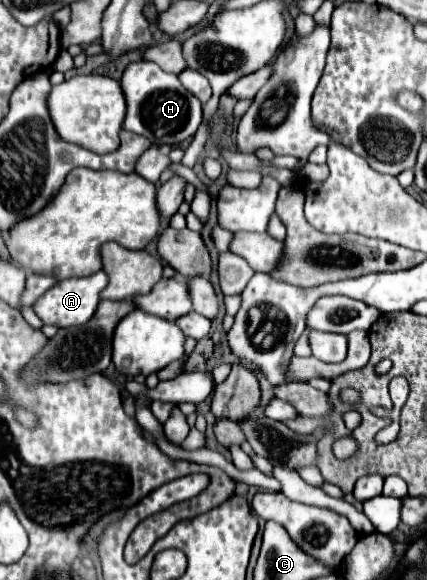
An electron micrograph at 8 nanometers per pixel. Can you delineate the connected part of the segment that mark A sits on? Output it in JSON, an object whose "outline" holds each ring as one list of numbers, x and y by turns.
{"outline":[[98,271,88,277,58,281,52,289,48,289,48,293,44,293,44,297,40,297,40,301,36,301,36,305,32,305,32,309,44,325,54,325,54,327,84,325,94,315,100,303,100,291,106,287,106,283,108,283,108,277,104,271]]}

